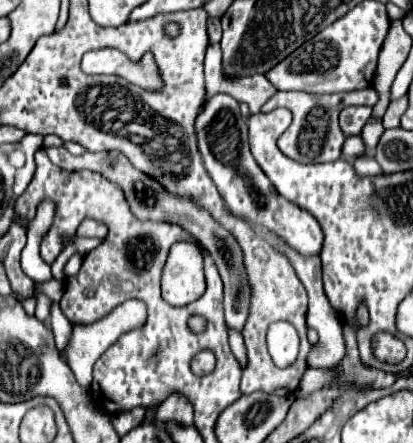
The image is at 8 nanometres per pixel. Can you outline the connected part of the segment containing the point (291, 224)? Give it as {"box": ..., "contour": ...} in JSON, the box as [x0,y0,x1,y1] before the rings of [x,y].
{"box":[195,94,323,256],"contour":[[[229,94],[213,96],[195,120],[195,134],[205,168],[235,216],[265,226],[269,232],[283,238],[303,256],[313,256],[321,252],[323,232],[319,228],[319,222],[297,204],[287,202],[283,196],[279,196],[275,186],[253,160],[247,142],[247,122],[243,120],[239,112],[239,102],[235,98],[231,98]]]}

